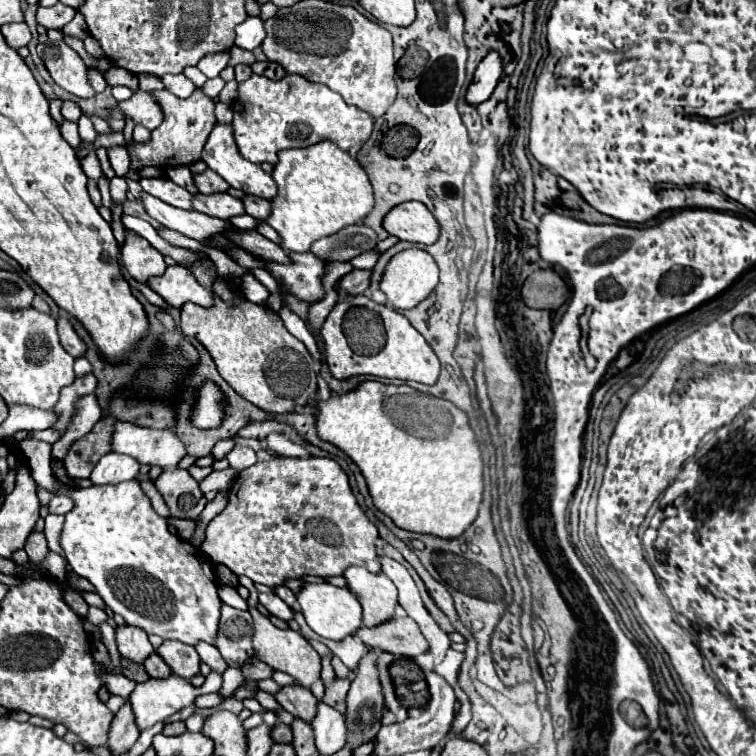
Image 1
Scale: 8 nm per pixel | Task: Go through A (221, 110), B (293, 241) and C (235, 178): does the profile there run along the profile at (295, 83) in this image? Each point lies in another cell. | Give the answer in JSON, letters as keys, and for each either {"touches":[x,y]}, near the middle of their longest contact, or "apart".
{"A":{"touches":[233,113]},"B":{"touches":[311,145]},"C":{"touches":[238,148]}}

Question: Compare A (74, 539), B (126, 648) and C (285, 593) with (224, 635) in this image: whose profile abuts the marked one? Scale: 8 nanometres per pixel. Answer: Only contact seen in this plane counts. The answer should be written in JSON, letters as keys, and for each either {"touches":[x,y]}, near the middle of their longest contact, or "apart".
{"A":{"touches":[218,624]},"B":"apart","C":"apart"}

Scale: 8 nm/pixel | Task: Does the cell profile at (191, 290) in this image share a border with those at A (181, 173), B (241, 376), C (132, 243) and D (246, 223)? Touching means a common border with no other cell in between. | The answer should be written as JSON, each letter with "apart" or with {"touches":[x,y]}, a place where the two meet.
{"A":"apart","B":{"touches":[200,305]},"C":{"touches":[157,276]},"D":"apart"}

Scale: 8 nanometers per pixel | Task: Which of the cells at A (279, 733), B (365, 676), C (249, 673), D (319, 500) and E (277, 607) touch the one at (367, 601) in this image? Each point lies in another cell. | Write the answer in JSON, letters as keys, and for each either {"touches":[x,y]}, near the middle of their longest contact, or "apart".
{"A":"apart","B":"apart","C":"apart","D":{"touches":[364,568]},"E":"apart"}

